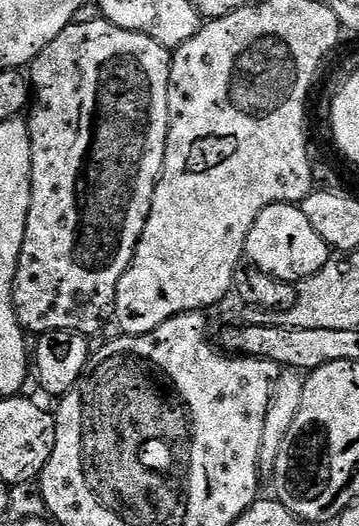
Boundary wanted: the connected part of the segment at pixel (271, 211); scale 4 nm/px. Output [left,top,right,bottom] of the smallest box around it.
[245,202,331,284]

